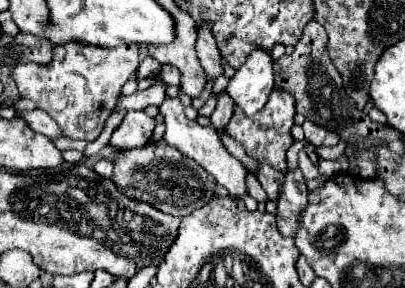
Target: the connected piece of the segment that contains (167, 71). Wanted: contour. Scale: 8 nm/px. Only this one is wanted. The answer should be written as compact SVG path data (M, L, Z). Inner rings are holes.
M168 64L162 66L160 78L162 78L166 84L174 84L174 86L180 84L180 72L178 72L178 68L172 68L172 66L168 66Z

